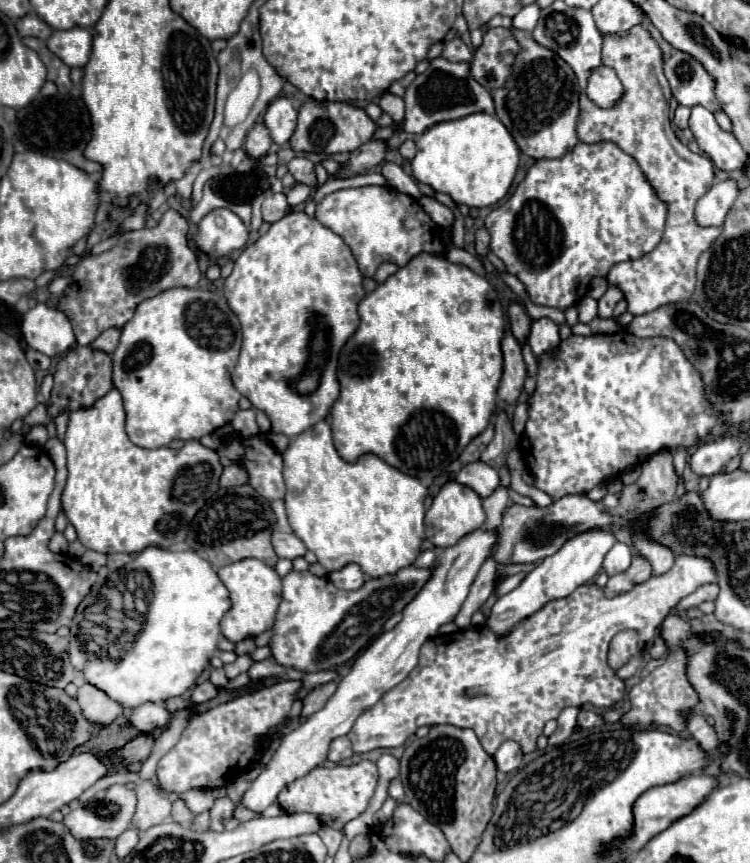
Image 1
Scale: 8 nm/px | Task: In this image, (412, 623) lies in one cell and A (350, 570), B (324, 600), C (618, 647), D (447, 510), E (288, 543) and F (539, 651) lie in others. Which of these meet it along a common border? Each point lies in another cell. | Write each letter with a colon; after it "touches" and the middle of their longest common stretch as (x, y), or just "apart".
A: apart
B: touches (420, 589)
C: apart
D: touches (460, 539)
E: apart
F: touches (393, 686)

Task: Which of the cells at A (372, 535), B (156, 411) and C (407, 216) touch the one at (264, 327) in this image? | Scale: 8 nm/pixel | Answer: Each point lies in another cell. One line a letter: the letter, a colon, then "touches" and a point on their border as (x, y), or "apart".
A: touches (310, 426)
B: touches (241, 341)
C: touches (344, 242)

